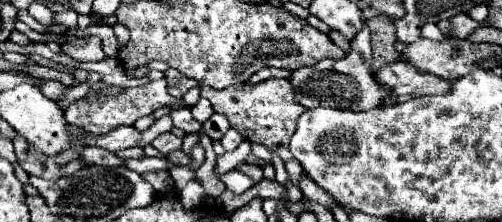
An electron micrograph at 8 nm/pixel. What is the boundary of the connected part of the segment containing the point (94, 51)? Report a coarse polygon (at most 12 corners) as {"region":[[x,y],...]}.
{"region":[[67,34],[61,54],[77,62],[105,58],[97,36]]}

